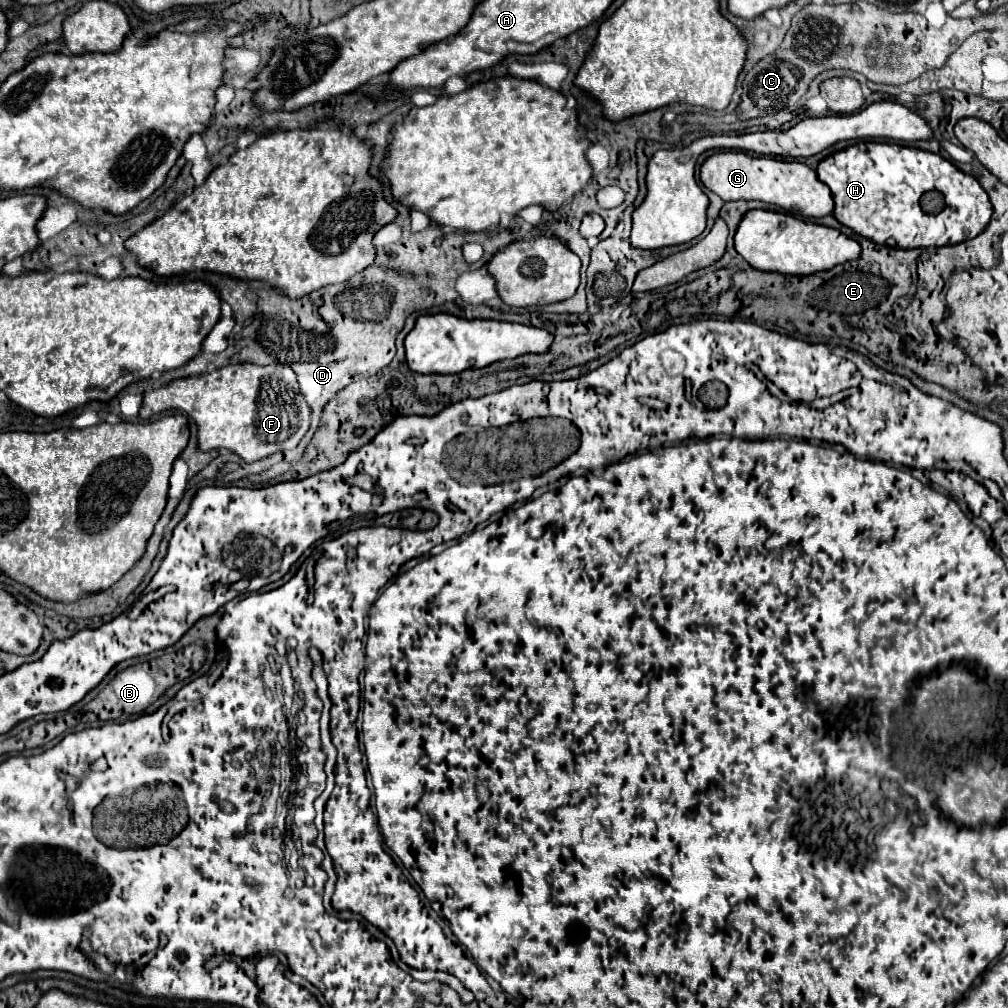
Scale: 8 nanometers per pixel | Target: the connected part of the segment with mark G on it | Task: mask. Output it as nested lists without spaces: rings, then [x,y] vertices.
[[[724,151],[704,161],[700,181],[724,201],[764,201],[802,217],[824,217],[834,209],[830,189],[818,181],[818,175],[812,167],[800,161],[780,161],[772,157],[754,157],[740,151]]]

